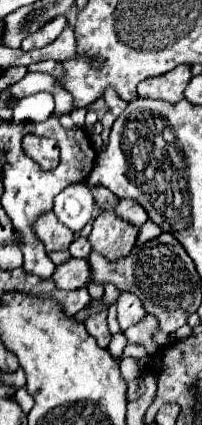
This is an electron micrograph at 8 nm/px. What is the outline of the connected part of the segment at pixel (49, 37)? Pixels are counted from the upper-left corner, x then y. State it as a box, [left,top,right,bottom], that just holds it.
[21,16,67,50]

